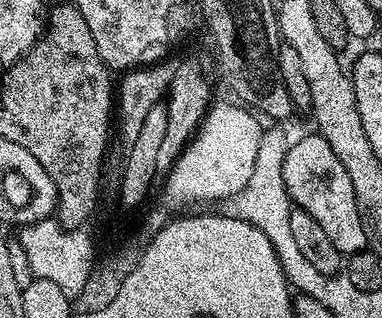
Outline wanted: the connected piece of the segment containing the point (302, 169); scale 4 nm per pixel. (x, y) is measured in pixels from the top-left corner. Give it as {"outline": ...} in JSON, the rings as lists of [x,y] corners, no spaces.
{"outline":[[[319,134],[305,136],[302,140],[294,139],[287,150],[287,158],[283,158],[283,182],[287,186],[290,201],[296,207],[307,210],[323,231],[331,237],[331,242],[342,254],[366,251],[363,222],[359,214],[359,206],[355,202],[355,189],[351,186],[351,178],[347,178],[347,170],[343,170],[343,162],[335,158],[335,150],[327,146],[327,142]]]}

